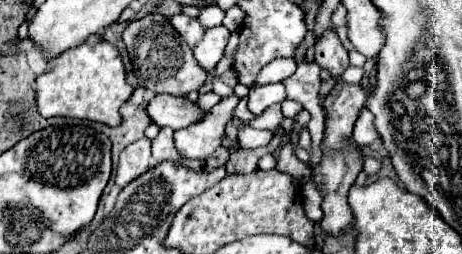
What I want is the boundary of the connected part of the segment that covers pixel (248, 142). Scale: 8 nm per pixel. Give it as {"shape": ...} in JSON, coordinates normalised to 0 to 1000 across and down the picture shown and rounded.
{"shape":[[[532,496],[515,520],[515,555],[526,587],[552,587],[576,575],[591,535],[584,512],[561,512]]]}

